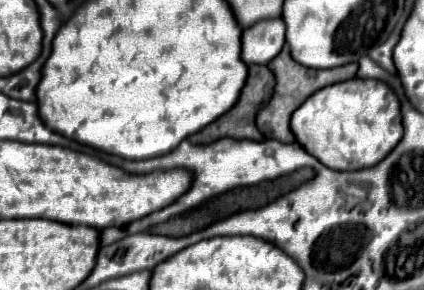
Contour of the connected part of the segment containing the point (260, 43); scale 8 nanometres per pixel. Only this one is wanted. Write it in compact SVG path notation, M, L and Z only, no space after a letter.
M262 20L242 34L242 60L246 64L268 64L284 46L284 20Z

